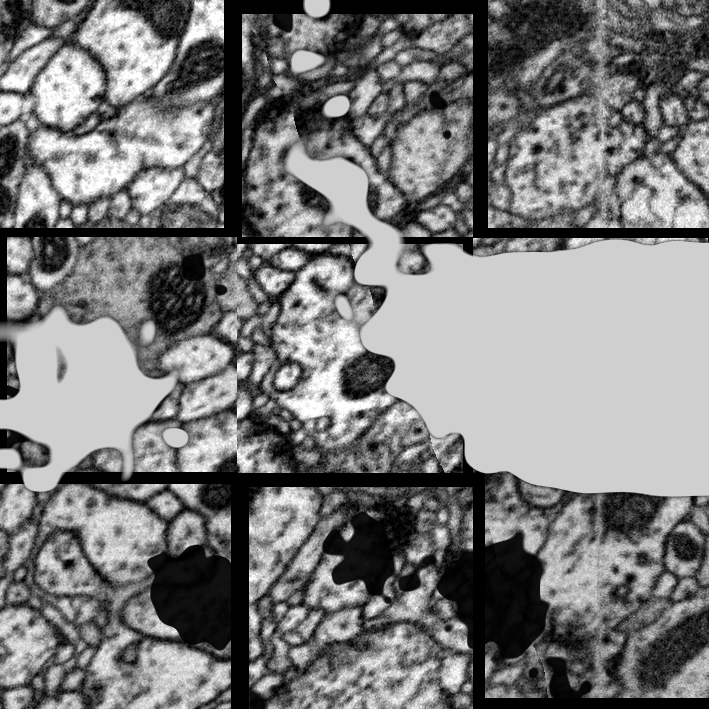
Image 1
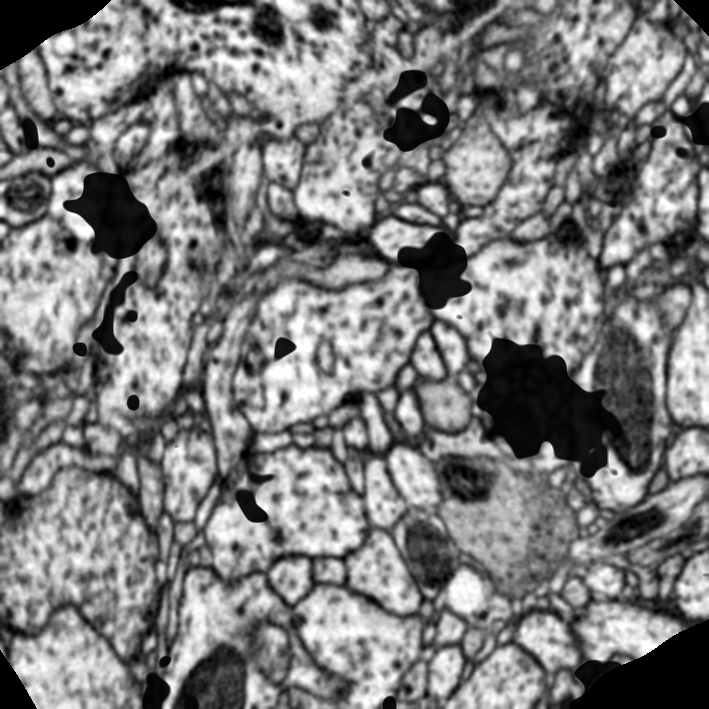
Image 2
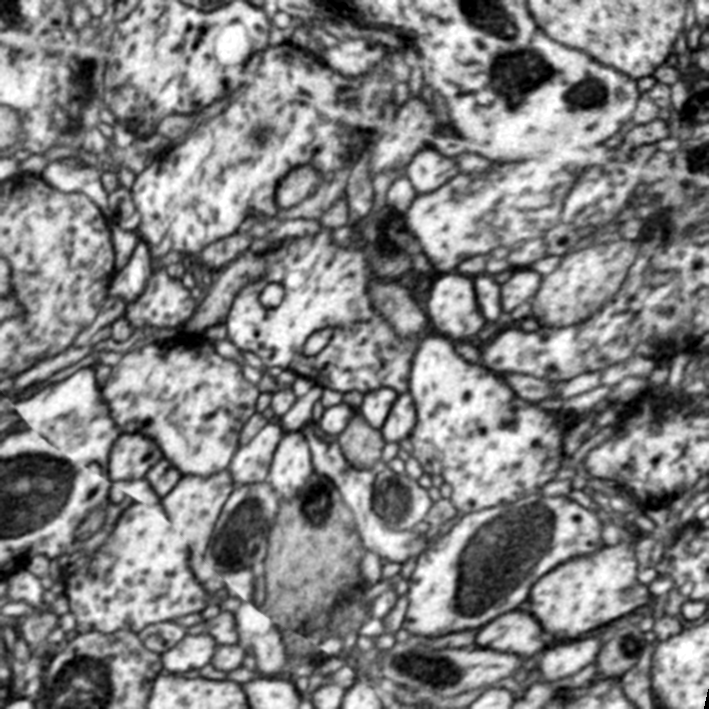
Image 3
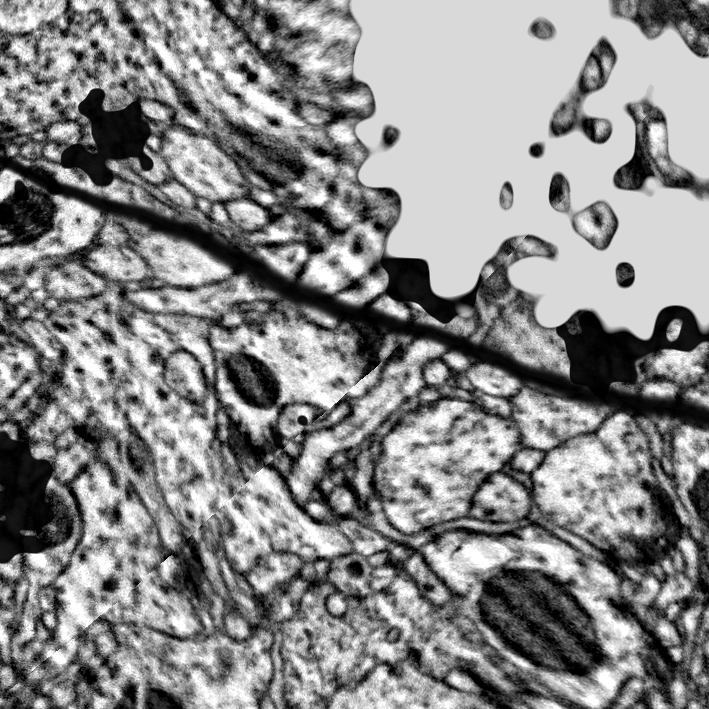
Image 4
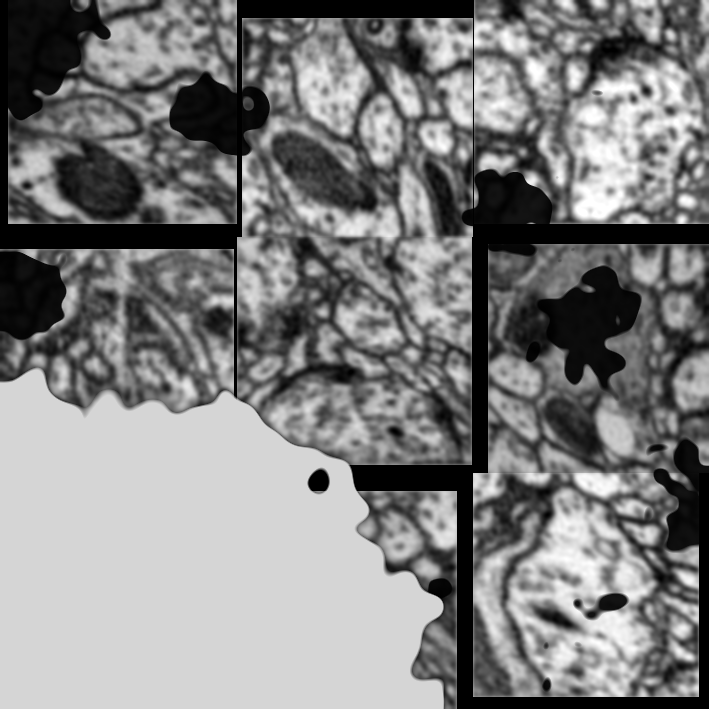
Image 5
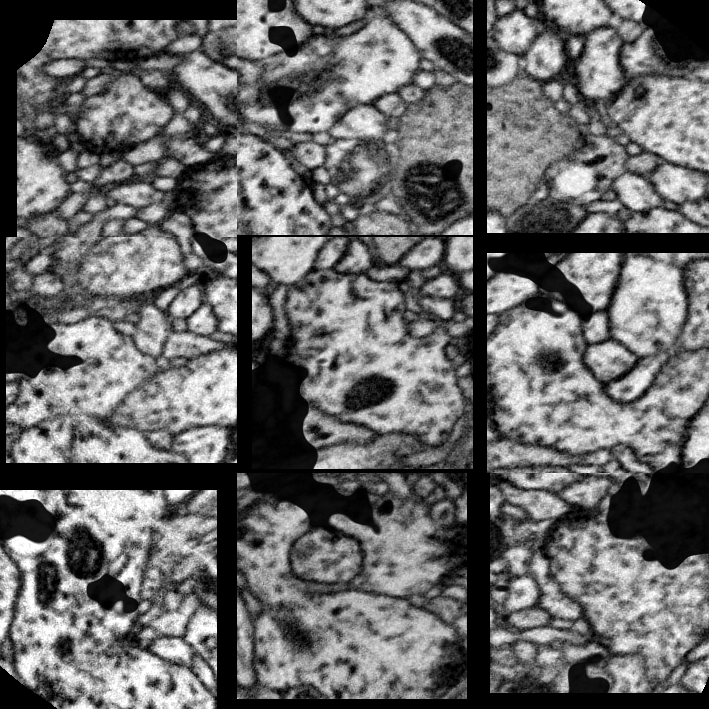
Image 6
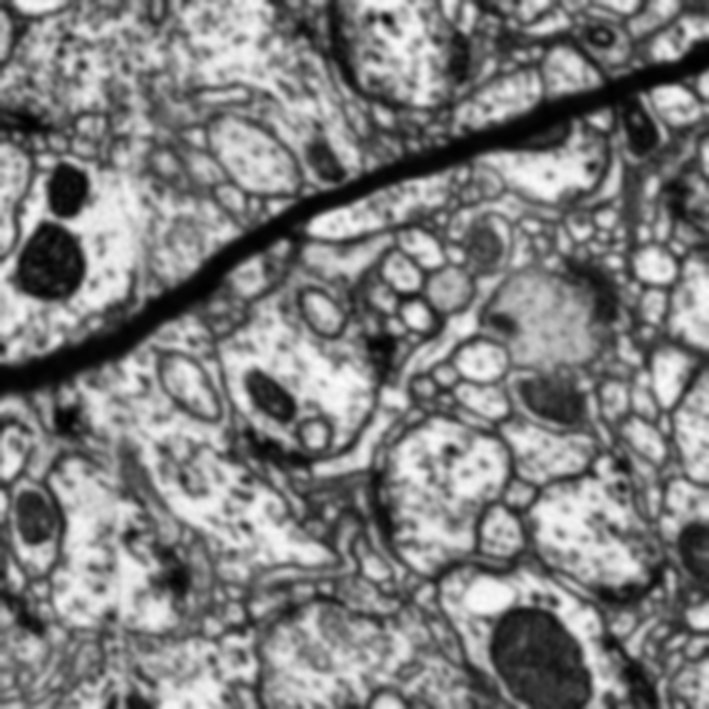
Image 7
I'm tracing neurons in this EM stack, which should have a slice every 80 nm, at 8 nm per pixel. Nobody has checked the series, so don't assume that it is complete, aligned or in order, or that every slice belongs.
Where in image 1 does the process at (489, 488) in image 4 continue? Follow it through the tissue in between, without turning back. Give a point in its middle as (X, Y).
(184, 533)

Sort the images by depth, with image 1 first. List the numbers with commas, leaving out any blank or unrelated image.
1, 6, 5, 2, 3, 7, 4

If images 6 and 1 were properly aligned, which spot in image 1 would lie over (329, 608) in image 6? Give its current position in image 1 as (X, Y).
(589, 503)

